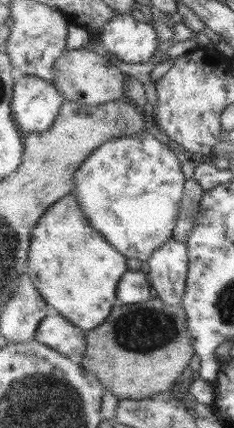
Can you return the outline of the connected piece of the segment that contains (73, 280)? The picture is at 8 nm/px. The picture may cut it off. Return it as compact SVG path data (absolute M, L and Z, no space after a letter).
M74 193L52 204L33 229L29 276L52 312L67 318L87 334L101 327L118 301L118 284L127 270L127 257L115 250L85 216Z

